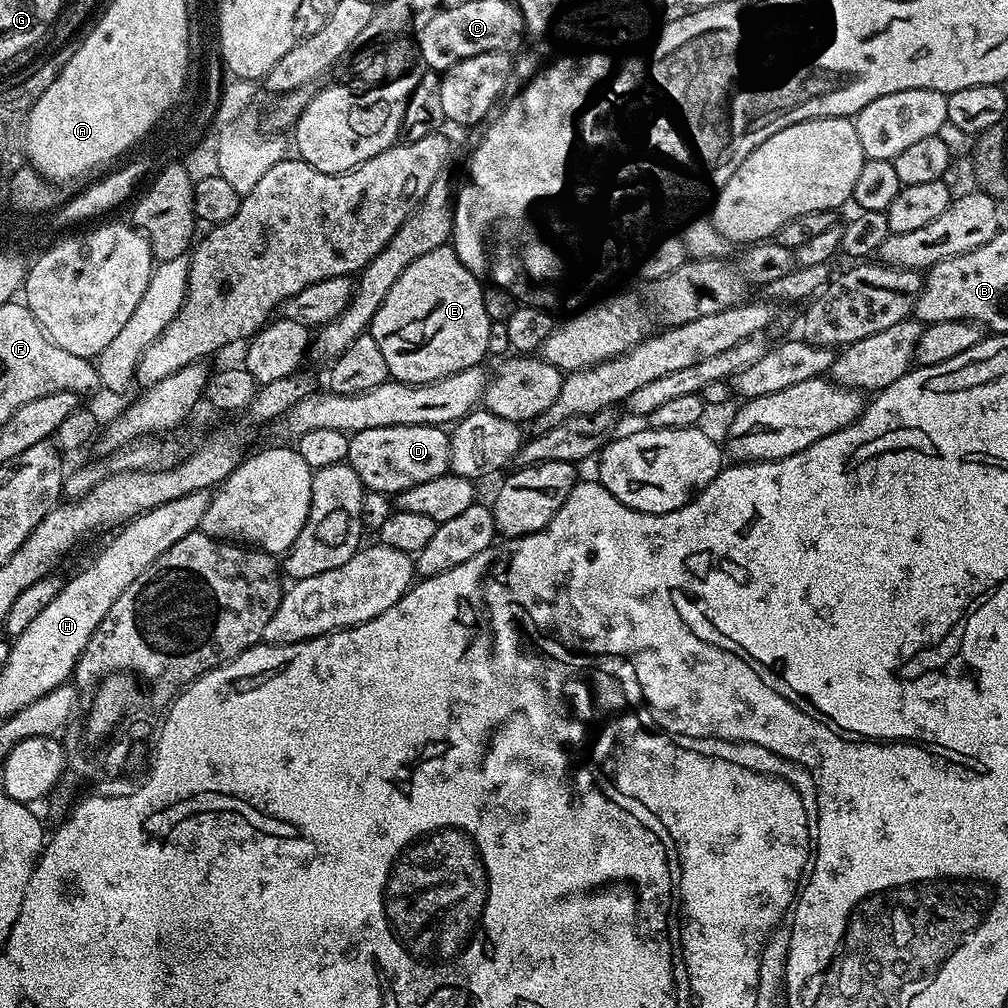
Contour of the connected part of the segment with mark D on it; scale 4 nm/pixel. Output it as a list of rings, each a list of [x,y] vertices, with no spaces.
[[[435,424],[378,426],[374,430],[354,432],[348,442],[346,463],[367,491],[395,494],[449,472],[450,436],[443,427]]]

